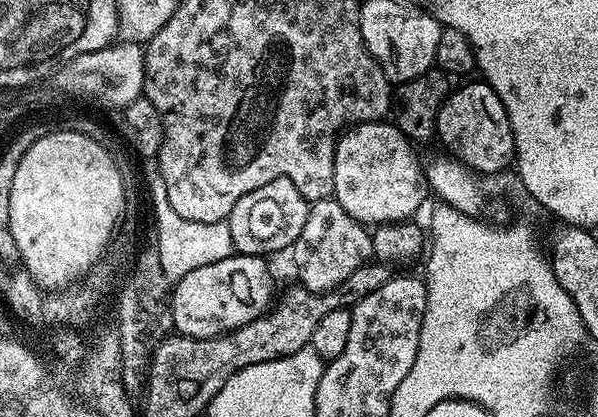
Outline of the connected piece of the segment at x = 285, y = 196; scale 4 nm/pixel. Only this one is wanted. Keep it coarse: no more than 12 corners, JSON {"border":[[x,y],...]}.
{"border":[[279,177],[228,216],[237,254],[291,250],[310,202]]}

